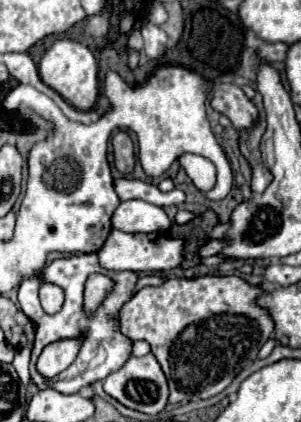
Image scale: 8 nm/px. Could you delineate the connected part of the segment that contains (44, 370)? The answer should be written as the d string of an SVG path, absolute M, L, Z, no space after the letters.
M70 337L70 339L60 339L56 343L50 343L44 347L42 355L38 357L38 371L50 379L56 377L60 371L64 371L78 355L82 345L82 337Z

